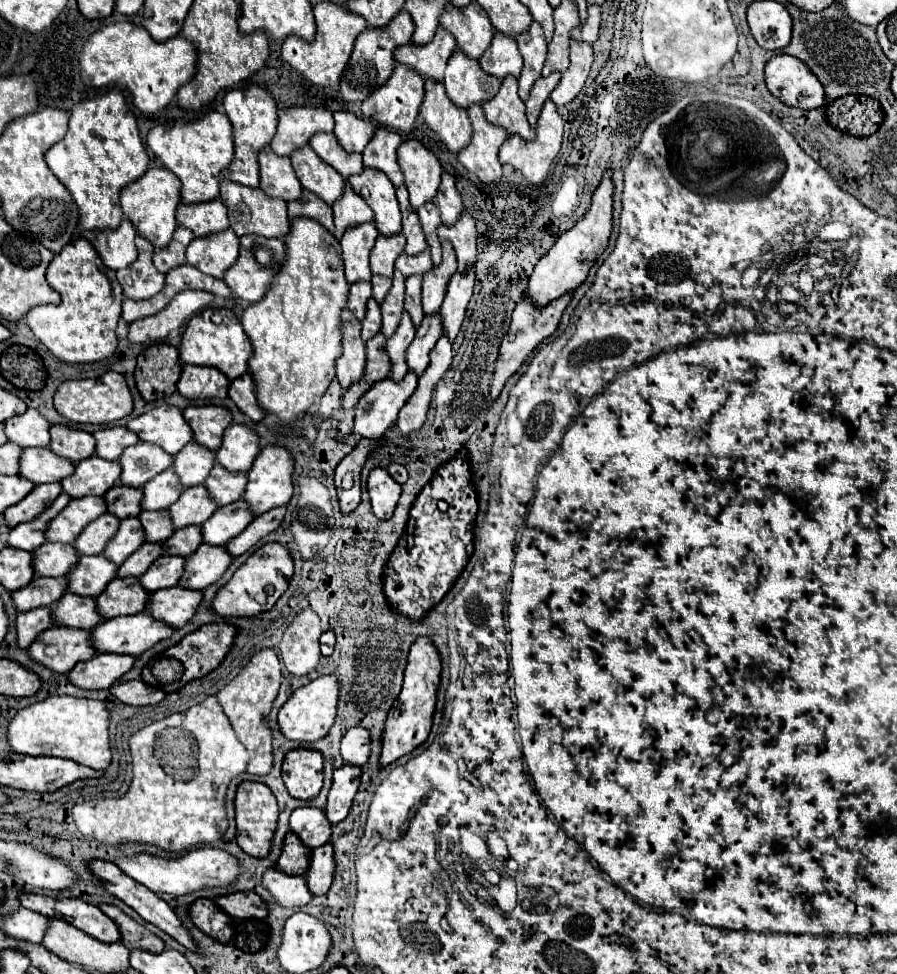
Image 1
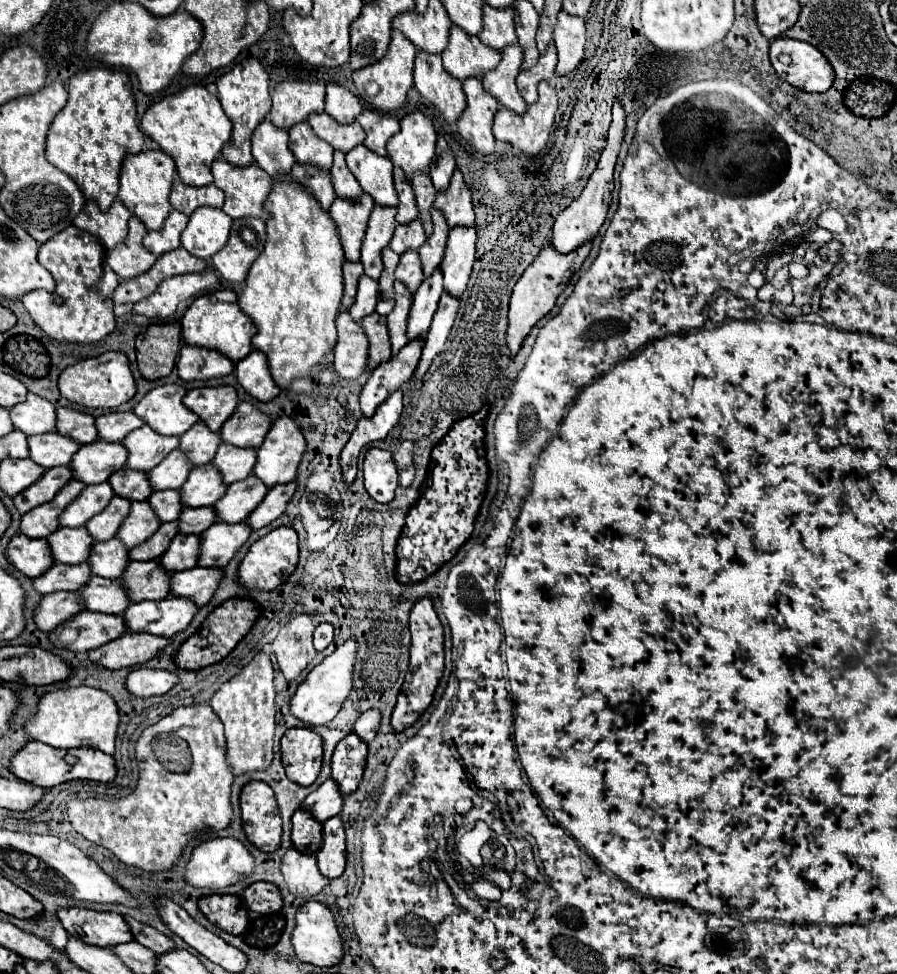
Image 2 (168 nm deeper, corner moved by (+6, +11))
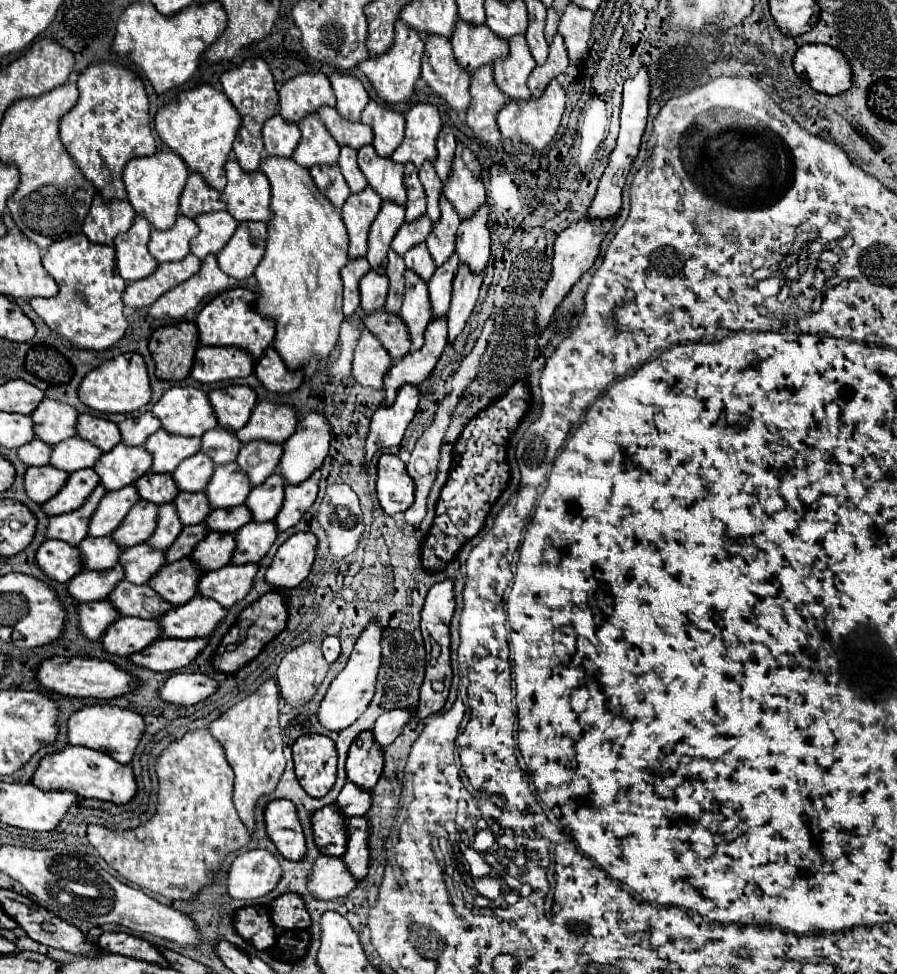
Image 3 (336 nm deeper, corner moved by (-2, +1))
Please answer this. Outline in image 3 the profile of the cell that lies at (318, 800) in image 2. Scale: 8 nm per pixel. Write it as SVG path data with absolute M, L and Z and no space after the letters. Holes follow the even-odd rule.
M346 783L334 803L344 817L360 817L370 809L370 791L362 791L354 783Z

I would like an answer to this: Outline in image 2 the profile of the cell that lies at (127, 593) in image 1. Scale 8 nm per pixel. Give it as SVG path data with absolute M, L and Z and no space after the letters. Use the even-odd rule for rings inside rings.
M130 561L122 575L126 593L132 603L144 599L166 599L170 595L170 573L160 561Z

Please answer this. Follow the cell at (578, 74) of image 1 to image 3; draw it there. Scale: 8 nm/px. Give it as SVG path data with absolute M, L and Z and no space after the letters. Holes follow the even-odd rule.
M570 3L560 19L558 33L564 37L570 61L580 61L588 53L592 17L592 11L580 9L574 3Z

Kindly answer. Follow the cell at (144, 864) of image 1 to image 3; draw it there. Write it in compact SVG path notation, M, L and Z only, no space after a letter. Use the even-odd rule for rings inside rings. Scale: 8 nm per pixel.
M262 849L246 851L234 859L228 871L226 889L234 899L256 899L270 893L280 875L282 869L272 853Z

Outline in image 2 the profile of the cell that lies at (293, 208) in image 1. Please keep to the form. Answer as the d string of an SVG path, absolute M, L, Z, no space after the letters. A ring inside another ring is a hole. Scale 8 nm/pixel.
M296 163L290 171L290 177L296 179L300 185L308 187L314 197L320 201L322 209L328 211L334 197L334 187L330 185L330 173L326 169L318 169L318 165L302 165Z

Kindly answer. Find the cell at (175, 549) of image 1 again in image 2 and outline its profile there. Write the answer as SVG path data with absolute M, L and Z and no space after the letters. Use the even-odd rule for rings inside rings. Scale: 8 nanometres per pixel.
M214 505L210 507L202 507L202 509L190 509L184 507L178 519L180 525L180 533L204 533L210 525L214 525Z

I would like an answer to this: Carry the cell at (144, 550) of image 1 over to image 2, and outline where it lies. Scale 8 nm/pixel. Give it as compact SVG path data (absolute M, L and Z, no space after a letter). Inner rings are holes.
M164 523L150 539L146 539L142 545L130 549L130 559L134 561L150 561L150 559L158 559L162 557L162 553L168 549L170 541L174 539L174 535L178 533L178 523Z

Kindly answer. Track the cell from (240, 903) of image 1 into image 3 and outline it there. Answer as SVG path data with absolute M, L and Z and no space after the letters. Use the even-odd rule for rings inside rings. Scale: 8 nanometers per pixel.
M286 893L272 901L272 923L282 929L308 929L310 927L310 915L306 915L304 903L300 895Z

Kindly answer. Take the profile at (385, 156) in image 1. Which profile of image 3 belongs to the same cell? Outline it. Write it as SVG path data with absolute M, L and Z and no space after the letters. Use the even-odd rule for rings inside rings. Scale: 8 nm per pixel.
M370 101L362 111L362 123L374 131L372 147L380 157L390 157L404 139L404 115L392 107Z

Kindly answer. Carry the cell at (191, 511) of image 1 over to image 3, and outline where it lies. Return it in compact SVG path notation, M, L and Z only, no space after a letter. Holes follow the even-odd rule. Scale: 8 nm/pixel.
M230 463L216 467L204 493L208 497L210 509L228 509L246 501L250 483L246 483L246 477L242 475L242 471L238 471L238 465Z

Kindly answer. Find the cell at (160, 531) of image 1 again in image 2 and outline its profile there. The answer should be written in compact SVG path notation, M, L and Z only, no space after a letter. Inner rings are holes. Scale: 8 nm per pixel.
M178 489L174 491L158 491L158 493L152 493L148 503L152 505L152 509L156 511L156 515L160 517L162 523L166 521L176 521L180 517L180 511L182 511L182 499L180 499L180 493Z

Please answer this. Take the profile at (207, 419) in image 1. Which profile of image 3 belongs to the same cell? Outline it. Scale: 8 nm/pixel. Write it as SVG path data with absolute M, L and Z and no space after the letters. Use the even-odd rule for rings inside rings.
M246 385L214 389L208 397L218 419L218 425L228 431L242 429L256 405L256 393Z

